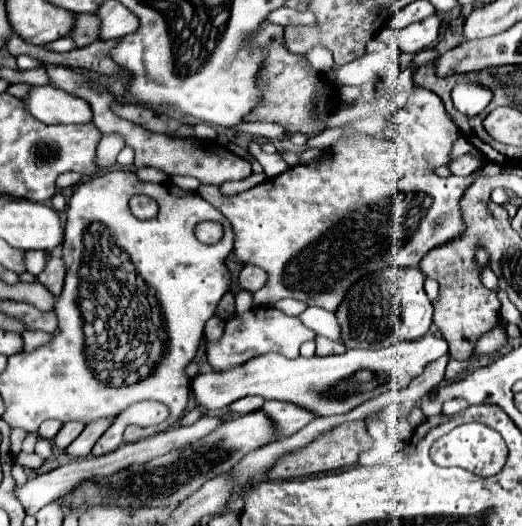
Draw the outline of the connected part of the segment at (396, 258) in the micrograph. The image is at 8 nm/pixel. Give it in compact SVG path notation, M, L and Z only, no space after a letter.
M416 87L408 103L400 109L406 115L404 139L378 141L364 133L342 137L336 145L322 151L320 159L310 165L296 165L274 179L240 193L226 197L216 185L200 185L198 193L214 205L234 229L234 255L244 265L258 265L268 273L268 283L254 293L254 305L270 305L278 299L292 297L306 305L318 305L334 313L346 291L360 279L386 267L418 267L426 251L448 243L462 235L460 197L480 177L493 177L502 173L502 166L490 163L480 171L466 177L440 177L430 171L428 155L450 155L452 141L460 139L458 127L444 109L442 99L432 91Z

